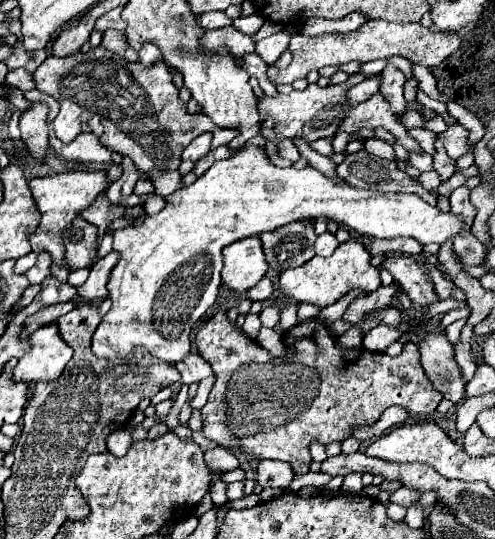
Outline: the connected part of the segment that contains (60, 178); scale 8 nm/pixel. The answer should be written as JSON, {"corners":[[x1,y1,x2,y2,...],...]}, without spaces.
{"corners":[[71,171,71,173,59,173,59,175,51,175,51,177,39,177,39,179,31,179,29,187,31,193,37,201,37,209,43,213,41,223,37,227,37,231,31,235,29,243,33,247,35,253,47,251,53,261,65,265,63,259,63,237,65,231,69,229,69,223,73,223,73,219,85,211,85,207,89,207,97,197,101,197,103,193,107,193,111,185,111,179,107,177,105,171]]}

